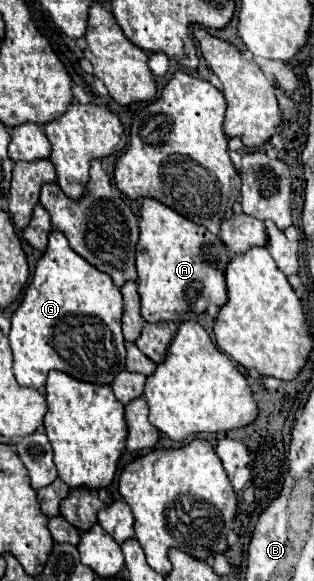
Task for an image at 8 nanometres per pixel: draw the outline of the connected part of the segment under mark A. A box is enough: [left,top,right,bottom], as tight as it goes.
[138,197,232,323]

